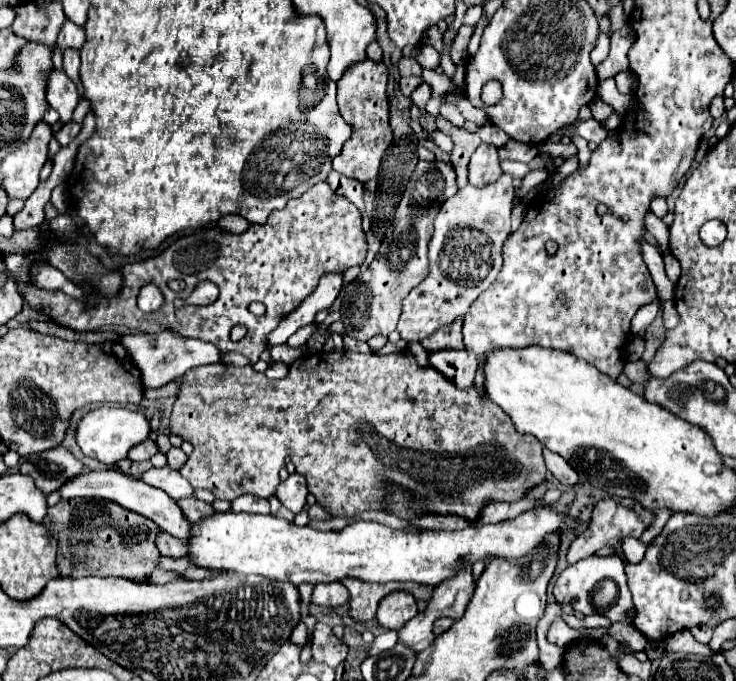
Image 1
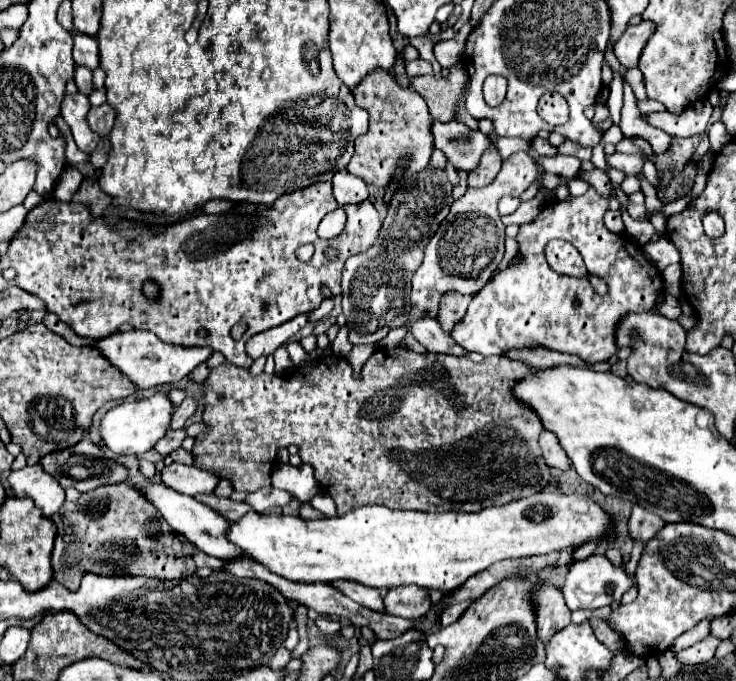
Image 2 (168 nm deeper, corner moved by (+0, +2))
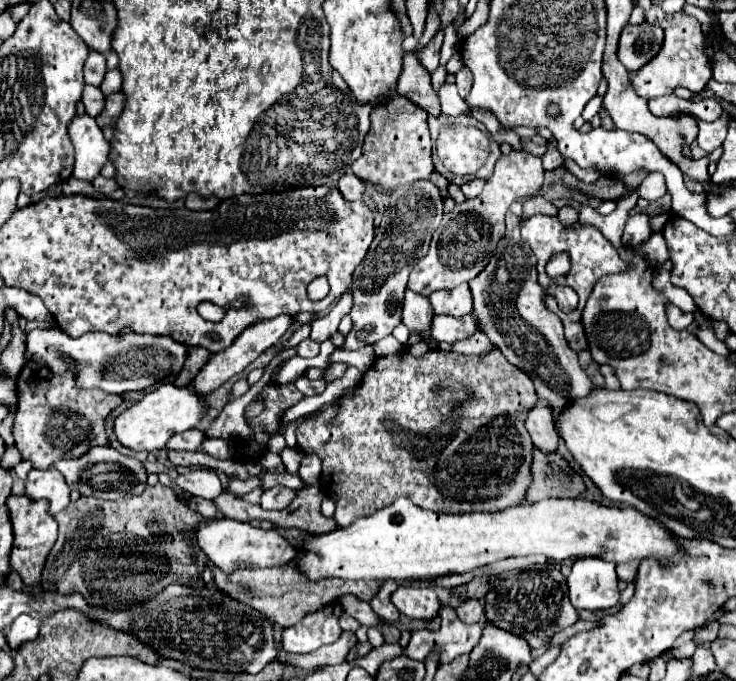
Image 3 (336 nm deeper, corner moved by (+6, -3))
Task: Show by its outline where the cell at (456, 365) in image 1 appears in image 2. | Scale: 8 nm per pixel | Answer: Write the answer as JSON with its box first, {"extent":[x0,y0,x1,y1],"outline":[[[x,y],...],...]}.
{"extent":[412,319,468,357],"outline":[[[438,319],[416,321],[416,325],[412,325],[412,335],[430,353],[444,353],[444,355],[456,355],[456,357],[468,355],[466,349],[460,349],[460,345],[456,345],[456,341],[452,341],[452,337],[440,329]]]}

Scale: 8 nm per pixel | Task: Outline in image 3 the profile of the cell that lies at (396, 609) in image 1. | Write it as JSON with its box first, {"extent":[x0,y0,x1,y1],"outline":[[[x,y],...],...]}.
{"extent":[392,586,440,620],"outline":[[[400,586],[392,594],[392,602],[408,618],[430,620],[430,618],[438,616],[438,610],[440,610],[440,600],[438,600],[434,588]]]}

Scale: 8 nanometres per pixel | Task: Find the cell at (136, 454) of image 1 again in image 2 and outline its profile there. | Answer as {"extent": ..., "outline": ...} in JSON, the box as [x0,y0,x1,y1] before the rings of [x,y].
{"extent":[154,429,186,455],"outline":[[[178,429],[178,431],[170,431],[170,433],[166,433],[156,445],[154,445],[154,449],[160,453],[160,455],[170,455],[176,447],[180,447],[182,445],[182,441],[184,441],[184,437],[186,437],[186,433],[184,433],[184,429]]]}

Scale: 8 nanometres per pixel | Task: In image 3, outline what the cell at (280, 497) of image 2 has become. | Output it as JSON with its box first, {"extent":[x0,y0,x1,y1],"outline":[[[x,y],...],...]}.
{"extent":[260,486,296,510],"outline":[[[274,486],[274,488],[264,490],[260,506],[266,510],[284,510],[294,500],[294,496],[296,496],[294,490],[286,486]]]}

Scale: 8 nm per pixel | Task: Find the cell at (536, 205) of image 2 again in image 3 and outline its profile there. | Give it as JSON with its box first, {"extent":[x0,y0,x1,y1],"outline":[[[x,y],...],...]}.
{"extent":[430,284,472,316],"outline":[[[462,284],[452,290],[438,290],[438,292],[430,294],[430,304],[436,314],[466,316],[472,310],[470,288],[468,288],[468,284]]]}

